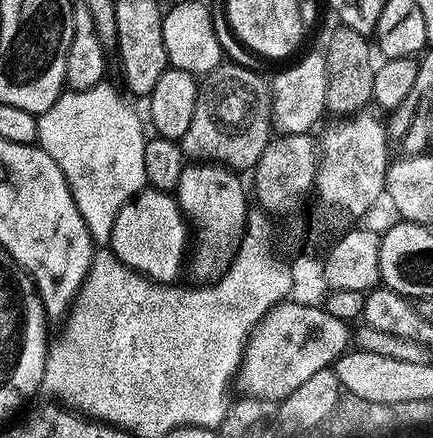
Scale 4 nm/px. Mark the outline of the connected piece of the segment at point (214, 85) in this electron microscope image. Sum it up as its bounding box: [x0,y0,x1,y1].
[180,63,273,171]

